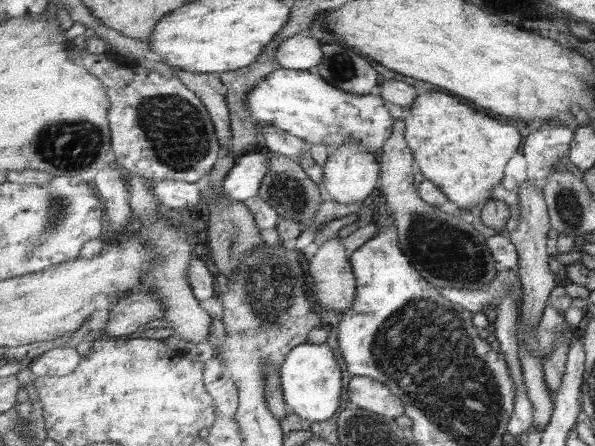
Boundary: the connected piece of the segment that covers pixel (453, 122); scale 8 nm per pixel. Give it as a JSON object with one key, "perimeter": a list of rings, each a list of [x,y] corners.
{"perimeter":[[[420,90],[420,95],[416,97],[411,110],[404,112],[404,119],[407,122],[405,137],[415,154],[418,172],[421,172],[426,179],[436,183],[460,209],[481,208],[492,198],[492,189],[502,182],[508,163],[518,152],[518,148],[522,146],[522,140],[524,140],[516,126],[491,118],[476,106],[468,104],[468,102],[464,104],[460,98],[454,98],[444,92],[422,92]]]}

